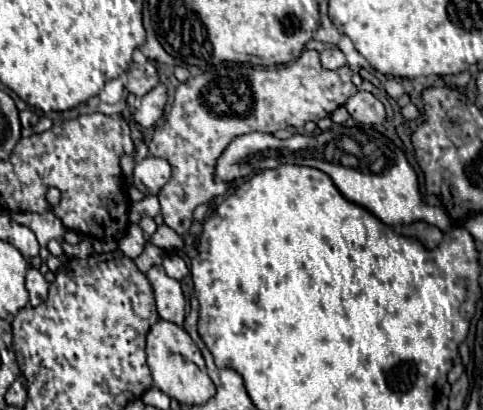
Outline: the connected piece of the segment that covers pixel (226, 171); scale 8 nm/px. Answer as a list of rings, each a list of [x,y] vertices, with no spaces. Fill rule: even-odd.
[[[333,124],[331,130],[325,130],[321,134],[295,134],[287,140],[279,140],[263,132],[249,132],[231,140],[231,144],[223,150],[223,156],[219,156],[215,164],[215,180],[239,182],[249,178],[253,170],[277,168],[281,164],[311,166],[329,174],[347,200],[365,206],[387,226],[423,220],[443,232],[452,228],[450,217],[443,207],[423,202],[417,174],[405,158],[403,150],[399,150],[387,136],[379,134],[373,128],[349,128]]]

